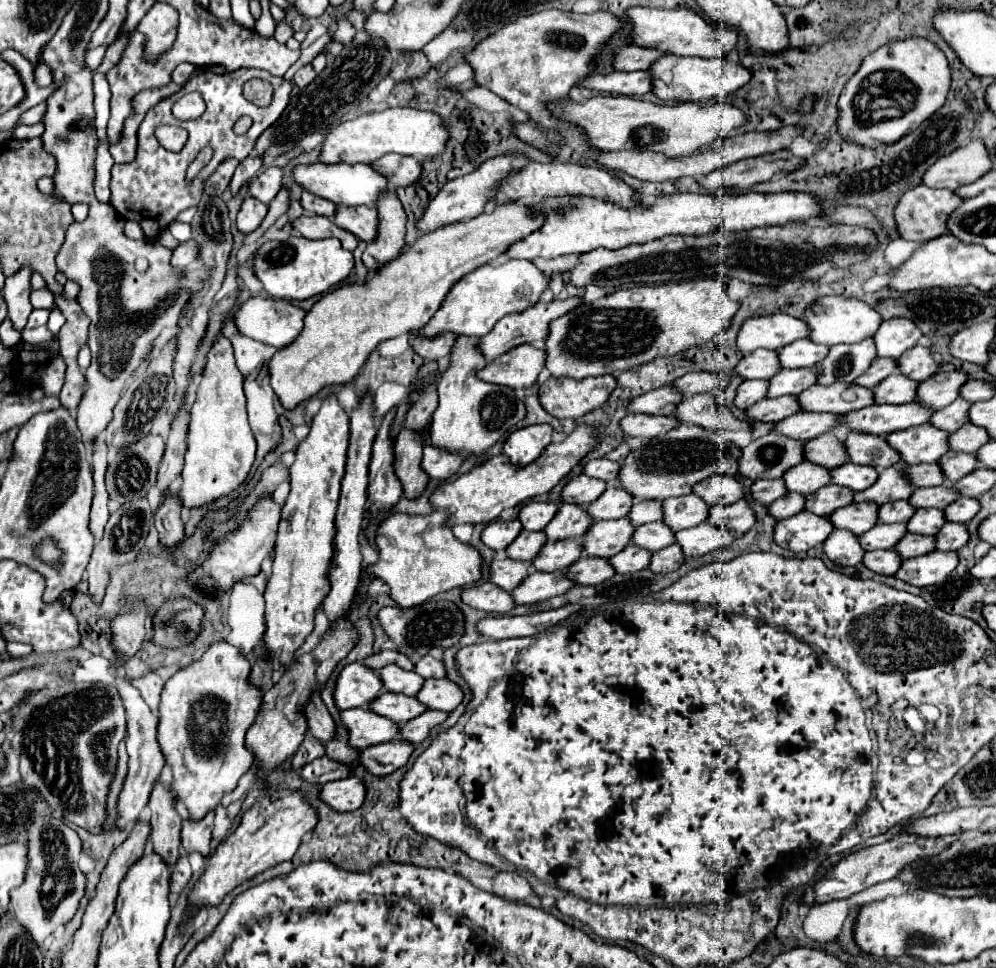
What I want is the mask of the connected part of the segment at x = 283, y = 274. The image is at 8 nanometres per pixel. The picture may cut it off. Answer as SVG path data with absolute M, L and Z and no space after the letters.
M290 236L282 244L274 242L262 244L256 250L252 266L256 278L262 282L268 296L282 300L306 300L324 294L330 288L342 284L352 268L354 268L352 252L344 250L336 238L306 240L302 236Z

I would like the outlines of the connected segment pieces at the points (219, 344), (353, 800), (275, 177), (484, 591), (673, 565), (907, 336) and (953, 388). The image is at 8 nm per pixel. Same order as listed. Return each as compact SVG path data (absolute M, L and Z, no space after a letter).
M228 338L216 340L208 352L202 380L196 388L196 402L190 410L186 442L188 452L182 470L182 486L178 490L178 500L186 510L204 508L214 500L226 498L246 482L254 464L256 440L248 426L242 374L236 368Z
M350 776L346 780L336 780L328 782L322 786L320 798L332 806L334 810L346 812L346 810L356 810L364 804L366 798L366 786L360 778Z
M268 168L248 182L248 196L268 204L280 190L282 168Z
M492 582L466 588L462 592L462 600L472 608L484 610L488 614L506 614L516 606L516 602L512 600L512 594L508 594L506 590L498 588Z
M672 544L652 554L650 568L652 572L674 572L682 564L684 564L684 552L680 552L678 544Z
M890 318L880 324L880 330L874 336L878 356L894 358L902 356L922 338L922 330L908 318Z
M962 370L952 372L938 372L936 376L928 378L918 388L918 400L924 400L924 404L932 404L934 408L944 408L952 404L958 396L962 386L970 380L970 376Z

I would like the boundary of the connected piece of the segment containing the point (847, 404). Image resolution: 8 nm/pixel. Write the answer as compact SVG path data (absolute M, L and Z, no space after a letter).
M814 384L808 392L798 396L802 410L808 412L854 412L874 404L872 388L864 388L858 384Z

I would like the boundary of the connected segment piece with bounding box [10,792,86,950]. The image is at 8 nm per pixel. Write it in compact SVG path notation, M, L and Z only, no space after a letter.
M28 792L28 796L36 800L36 824L28 828L30 864L28 864L28 876L24 884L12 890L10 906L16 914L16 920L32 936L36 946L40 950L46 950L44 940L50 934L54 934L58 926L64 926L74 918L80 900L86 892L86 874L78 868L78 860L82 852L78 834L72 828L68 828L62 820L46 816L48 806L40 802L34 792Z

